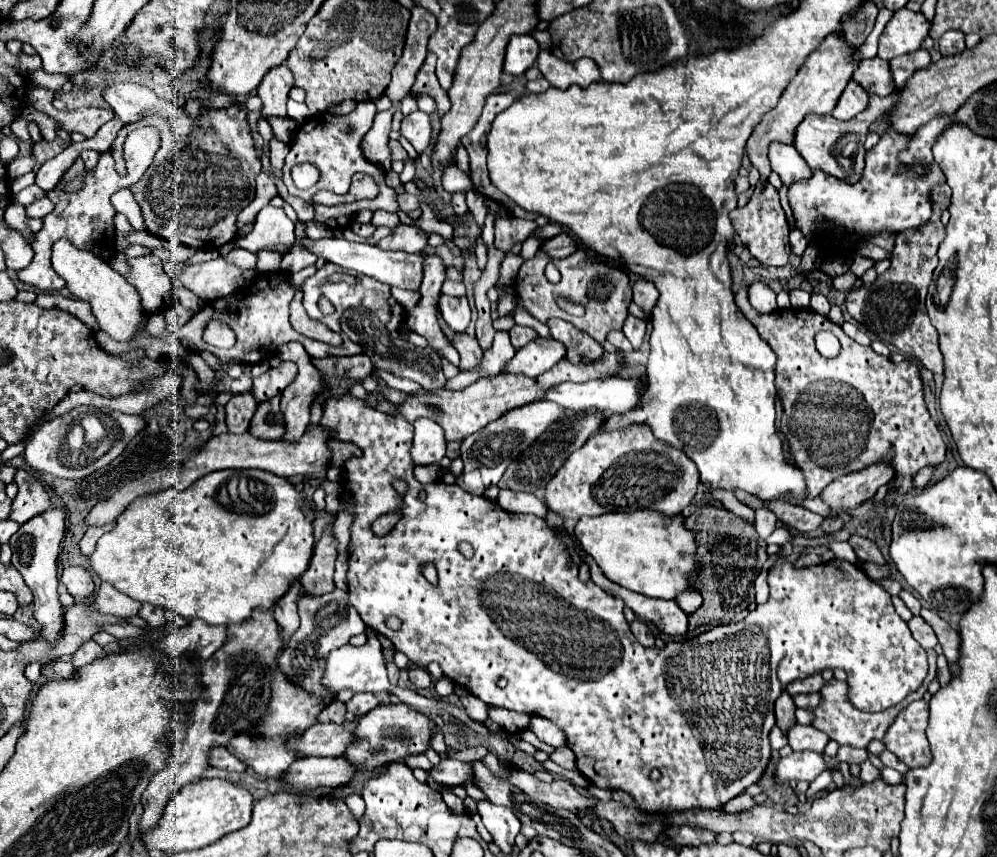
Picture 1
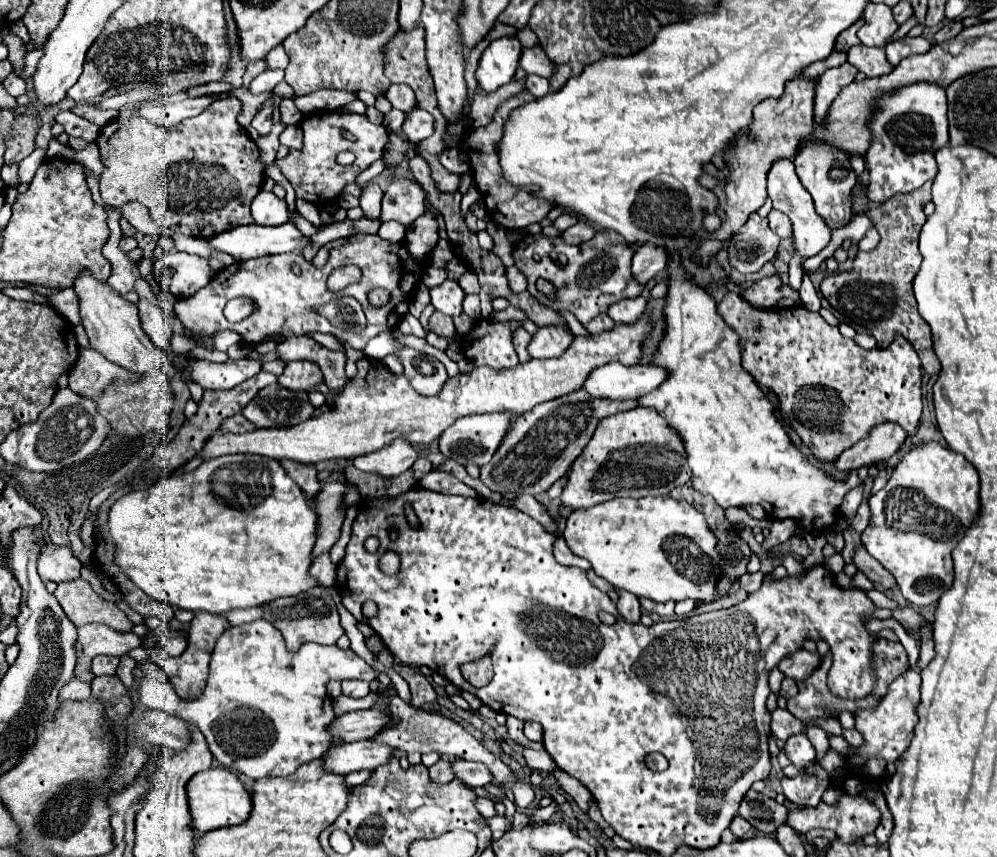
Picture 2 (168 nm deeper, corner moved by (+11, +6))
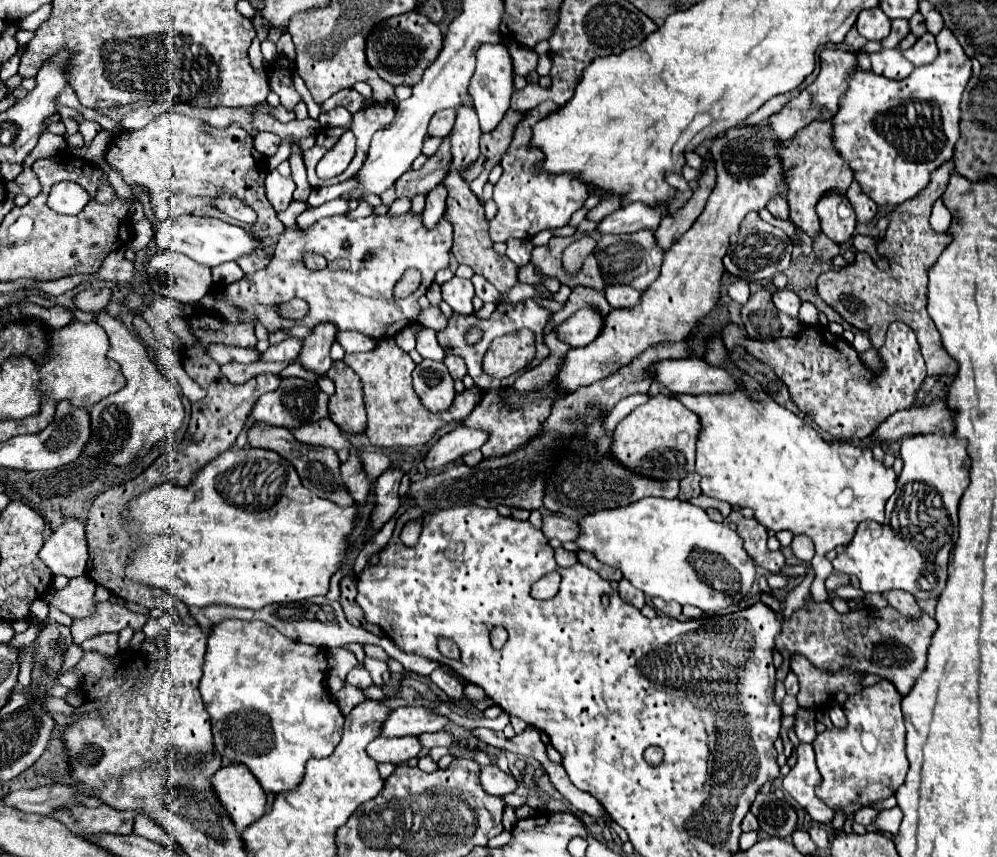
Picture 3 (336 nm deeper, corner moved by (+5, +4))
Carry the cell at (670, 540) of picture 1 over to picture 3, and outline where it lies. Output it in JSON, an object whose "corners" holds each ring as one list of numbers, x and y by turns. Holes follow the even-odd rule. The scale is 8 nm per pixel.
{"corners":[[645,497,635,505,587,515,579,525,583,527,583,535,575,543,583,551,591,551,601,563,619,567,623,575,649,597,657,595,679,605,695,605,705,613,719,613,731,605,739,605,755,583,755,563,745,551,737,531,725,523,711,521,701,507,679,499]]}

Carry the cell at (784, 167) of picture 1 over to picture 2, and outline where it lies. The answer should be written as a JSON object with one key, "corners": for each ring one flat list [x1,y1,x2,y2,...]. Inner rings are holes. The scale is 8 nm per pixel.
{"corners":[[777,159,777,161,773,161,773,165,771,165,769,173,767,173,767,189,769,189,769,197,773,199,773,207,777,211,785,213,791,219,791,223,793,223,795,257,789,263,789,285,793,285,795,289,799,289,801,281,803,281,801,257,817,255,823,247,827,247,829,241,831,241,831,227,827,225,827,221,821,215,817,215,815,201,813,201,813,197,809,197,809,191,799,181,791,159]]}

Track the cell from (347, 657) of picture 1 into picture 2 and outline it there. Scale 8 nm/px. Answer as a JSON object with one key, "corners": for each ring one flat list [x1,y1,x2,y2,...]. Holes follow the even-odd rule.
{"corners":[[257,619,239,627,231,627,217,639,217,645,211,655,211,671,207,687,203,695,197,697,193,703,181,703,181,699,177,699,177,693,173,691,169,677,157,665,145,665,145,679,141,683,139,701,151,709,159,709,193,723,207,739,213,757,225,767,237,769,239,773,251,779,273,775,287,777,293,771,297,771,299,765,319,759,323,751,329,749,331,739,329,735,325,735,325,727,335,721,336,715,332,702,325,704,327,683,349,679,371,683,377,677,375,671,353,649,313,643,303,645,297,653,289,653,285,649,281,631,277,631,277,627,271,621]]}

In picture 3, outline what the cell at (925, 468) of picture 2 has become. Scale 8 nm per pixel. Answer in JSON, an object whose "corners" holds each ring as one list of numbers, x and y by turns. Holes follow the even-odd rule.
{"corners":[[941,433,903,437,901,459,905,465,897,481,897,491,885,505,887,521,883,525,875,521,861,521,847,549,833,559,833,567,841,573,855,575,861,581,861,589,865,593,885,593,891,589,899,589,911,593,917,601,937,599,947,583,949,553,959,535,959,497,967,489,969,481,969,457,965,445,965,439,953,435,945,437]]}

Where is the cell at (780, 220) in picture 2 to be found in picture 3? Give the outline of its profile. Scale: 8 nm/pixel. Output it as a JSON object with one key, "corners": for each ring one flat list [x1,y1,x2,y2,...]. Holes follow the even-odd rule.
{"corners":[[773,197,769,203,767,203,767,209,771,211,773,217,779,217,779,219,789,219,787,217,787,199,785,197]]}

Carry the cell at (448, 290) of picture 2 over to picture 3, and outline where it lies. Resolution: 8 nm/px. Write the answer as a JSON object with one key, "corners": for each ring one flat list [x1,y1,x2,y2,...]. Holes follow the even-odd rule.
{"corners":[[453,277,451,281,443,283,441,289,443,289,443,299,453,307,455,313,463,313,463,315,473,313,475,289,473,289,473,283,469,279]]}

